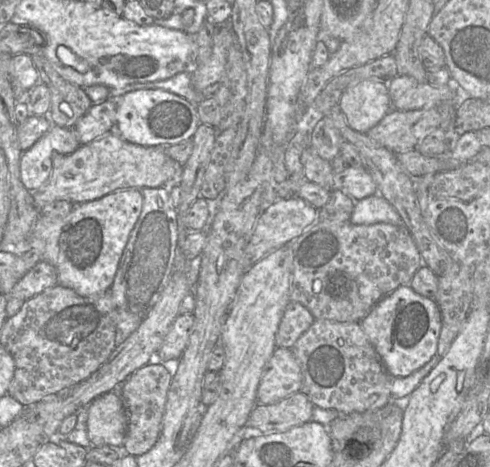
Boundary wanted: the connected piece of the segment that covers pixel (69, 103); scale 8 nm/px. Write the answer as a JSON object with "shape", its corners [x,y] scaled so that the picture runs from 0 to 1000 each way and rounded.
{"shape":[[[86,116],[63,122],[82,158],[82,176],[102,193],[100,255],[108,268],[147,274],[186,231],[188,214],[173,188],[129,167]]]}

